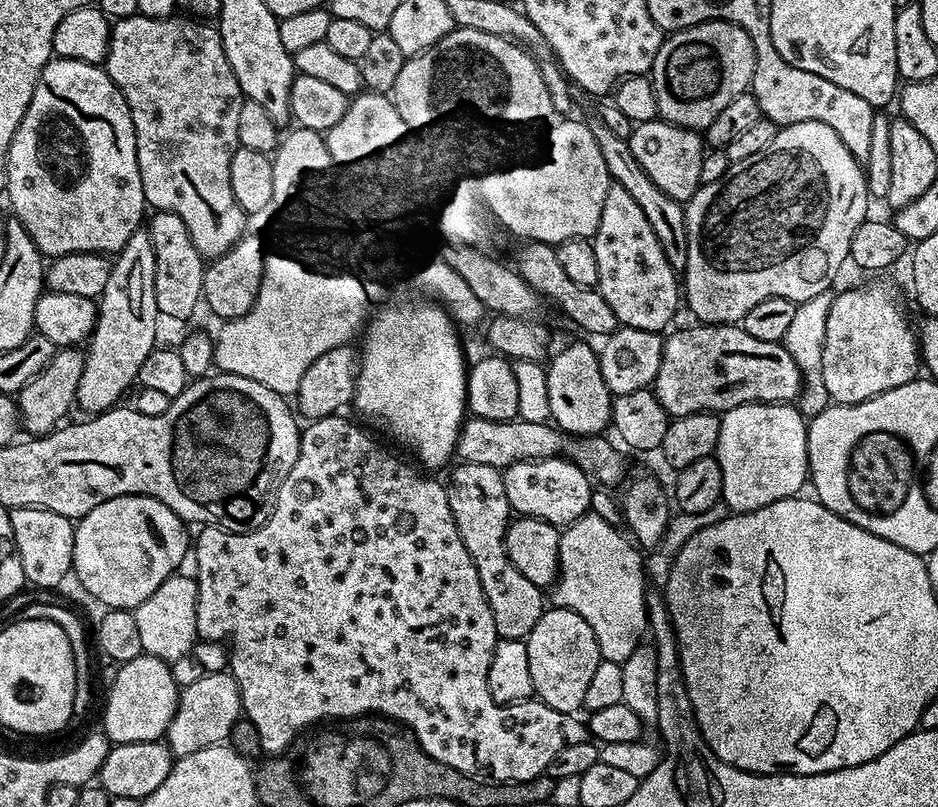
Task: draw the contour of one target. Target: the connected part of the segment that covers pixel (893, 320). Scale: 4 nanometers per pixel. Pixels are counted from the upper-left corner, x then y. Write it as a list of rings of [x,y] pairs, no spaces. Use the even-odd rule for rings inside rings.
[[[872,278],[869,284],[836,292],[832,297],[830,318],[826,318],[826,342],[822,346],[822,382],[826,382],[826,394],[833,404],[857,404],[866,402],[886,390],[898,390],[906,382],[917,379],[922,372],[922,357],[917,333],[908,325],[908,316],[896,301],[896,288],[884,278]]]

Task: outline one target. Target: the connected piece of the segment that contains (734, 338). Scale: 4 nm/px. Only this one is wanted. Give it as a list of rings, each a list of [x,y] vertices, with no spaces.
[[[704,324],[700,328],[684,328],[664,341],[662,366],[658,366],[654,391],[669,417],[689,416],[695,412],[723,414],[743,404],[783,404],[799,397],[800,371],[783,343],[761,342],[750,338],[742,326]]]

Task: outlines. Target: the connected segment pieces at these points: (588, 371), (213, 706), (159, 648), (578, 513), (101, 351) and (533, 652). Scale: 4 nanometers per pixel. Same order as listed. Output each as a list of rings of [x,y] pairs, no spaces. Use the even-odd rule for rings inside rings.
[[[572,344],[564,348],[556,357],[551,357],[552,365],[548,364],[546,371],[549,388],[549,410],[555,427],[560,428],[573,436],[595,436],[603,433],[609,427],[612,419],[612,401],[614,399],[609,392],[606,382],[602,382],[602,370],[600,358],[595,347],[588,344]]]
[[[231,671],[206,674],[198,678],[198,682],[190,682],[190,686],[180,688],[180,700],[166,733],[166,743],[176,758],[194,754],[194,750],[206,750],[206,746],[225,743],[241,716],[240,691]]]
[[[173,574],[146,598],[136,609],[138,630],[142,633],[142,646],[149,656],[169,662],[182,658],[198,639],[196,631],[196,581]]]
[[[563,455],[551,456],[545,460],[519,460],[503,469],[502,475],[508,505],[516,516],[538,518],[563,530],[578,518],[589,515],[593,481],[588,473]]]
[[[138,230],[130,234],[130,242],[122,246],[120,252],[115,253],[110,270],[110,279],[106,281],[106,290],[98,297],[98,315],[96,317],[96,329],[86,344],[84,352],[84,369],[82,370],[82,382],[78,382],[78,394],[76,404],[84,411],[84,414],[99,414],[108,411],[117,403],[116,400],[131,384],[137,383],[142,362],[157,347],[156,323],[161,323],[162,317],[158,310],[158,298],[154,286],[154,242],[150,242],[150,234],[147,230]]]
[[[549,607],[526,637],[526,654],[530,654],[535,699],[559,712],[579,713],[584,708],[590,678],[601,660],[594,630],[590,630],[588,623],[574,610]]]

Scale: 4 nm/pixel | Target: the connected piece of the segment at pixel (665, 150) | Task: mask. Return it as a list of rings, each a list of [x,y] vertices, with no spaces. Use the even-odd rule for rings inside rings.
[[[657,118],[635,125],[627,141],[634,158],[638,158],[638,166],[646,170],[646,174],[663,194],[686,202],[700,189],[706,140],[697,129],[683,128],[677,124],[671,124],[668,120]]]

